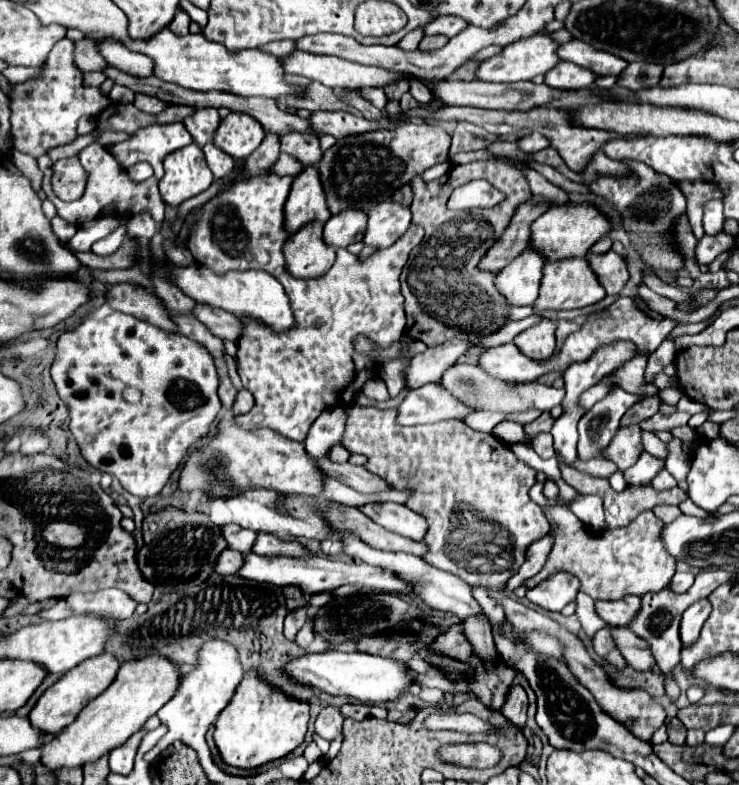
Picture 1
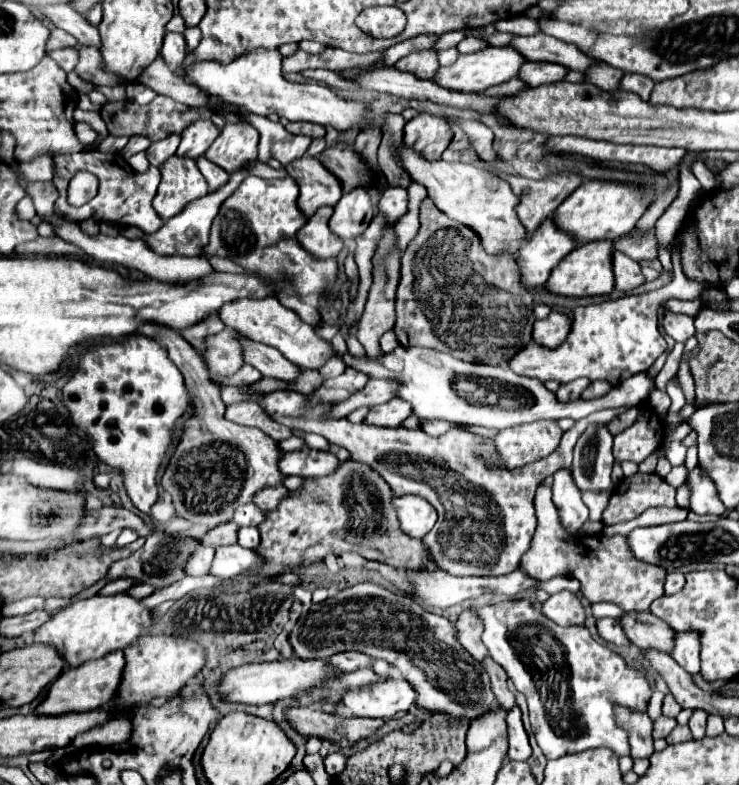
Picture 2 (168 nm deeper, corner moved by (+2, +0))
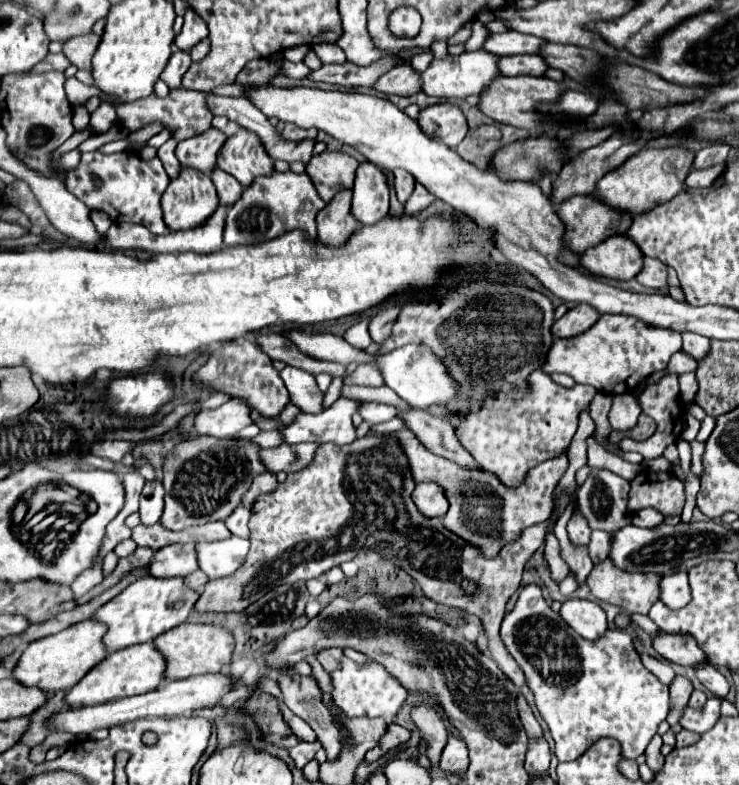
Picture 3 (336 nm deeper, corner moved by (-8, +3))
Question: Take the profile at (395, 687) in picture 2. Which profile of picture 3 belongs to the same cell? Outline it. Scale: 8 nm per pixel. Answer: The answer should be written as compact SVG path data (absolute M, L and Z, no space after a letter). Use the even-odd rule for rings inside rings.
M342 657L338 669L330 673L330 681L332 681L334 703L348 717L366 715L366 717L384 717L388 721L394 721L398 709L406 699L406 689L396 679L392 679L392 675L388 675L384 667L380 667L380 663L374 661L356 663L348 657Z

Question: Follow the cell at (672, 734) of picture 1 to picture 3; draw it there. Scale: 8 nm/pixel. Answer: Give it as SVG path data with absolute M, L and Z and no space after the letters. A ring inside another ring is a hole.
M680 731L676 735L676 747L688 747L692 743L696 743L700 739L698 733L692 733L692 731Z

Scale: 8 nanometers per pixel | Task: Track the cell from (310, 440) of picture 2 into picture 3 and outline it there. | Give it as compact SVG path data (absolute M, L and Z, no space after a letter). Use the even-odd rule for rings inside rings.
M340 377L333 379L332 383L330 384L330 387L324 395L324 408L328 408L340 397L342 385L343 379L340 379Z

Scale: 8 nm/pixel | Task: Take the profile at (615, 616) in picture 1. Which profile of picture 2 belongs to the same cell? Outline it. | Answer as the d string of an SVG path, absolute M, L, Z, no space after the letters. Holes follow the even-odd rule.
M630 610L624 612L618 620L626 638L638 648L656 648L664 652L672 652L674 648L674 630L652 612Z

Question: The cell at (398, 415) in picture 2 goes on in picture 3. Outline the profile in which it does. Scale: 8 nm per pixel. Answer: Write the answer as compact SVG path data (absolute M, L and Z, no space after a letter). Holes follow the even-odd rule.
M362 401L358 407L358 413L364 421L372 423L384 423L390 421L396 415L396 409L386 403L376 403L376 401Z

